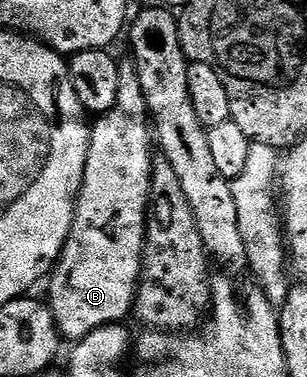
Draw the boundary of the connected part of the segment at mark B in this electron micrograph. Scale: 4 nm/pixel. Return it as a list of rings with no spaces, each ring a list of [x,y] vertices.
[[[126,61],[120,64],[119,73],[119,97],[115,97],[115,105],[106,115],[96,116],[89,133],[89,148],[87,149],[87,165],[85,166],[85,176],[81,182],[81,192],[77,194],[77,208],[73,214],[73,228],[67,237],[65,247],[61,250],[61,257],[57,261],[48,276],[49,299],[47,306],[53,315],[53,320],[57,326],[57,334],[62,340],[73,339],[80,341],[83,337],[90,335],[95,329],[106,327],[112,323],[125,321],[133,311],[133,301],[137,298],[137,282],[141,276],[141,258],[143,257],[143,245],[145,244],[145,210],[149,204],[149,178],[153,172],[153,156],[155,154],[155,135],[151,130],[151,116],[149,106],[145,100],[145,94],[141,88],[141,82],[137,76],[136,66],[132,62]]]

